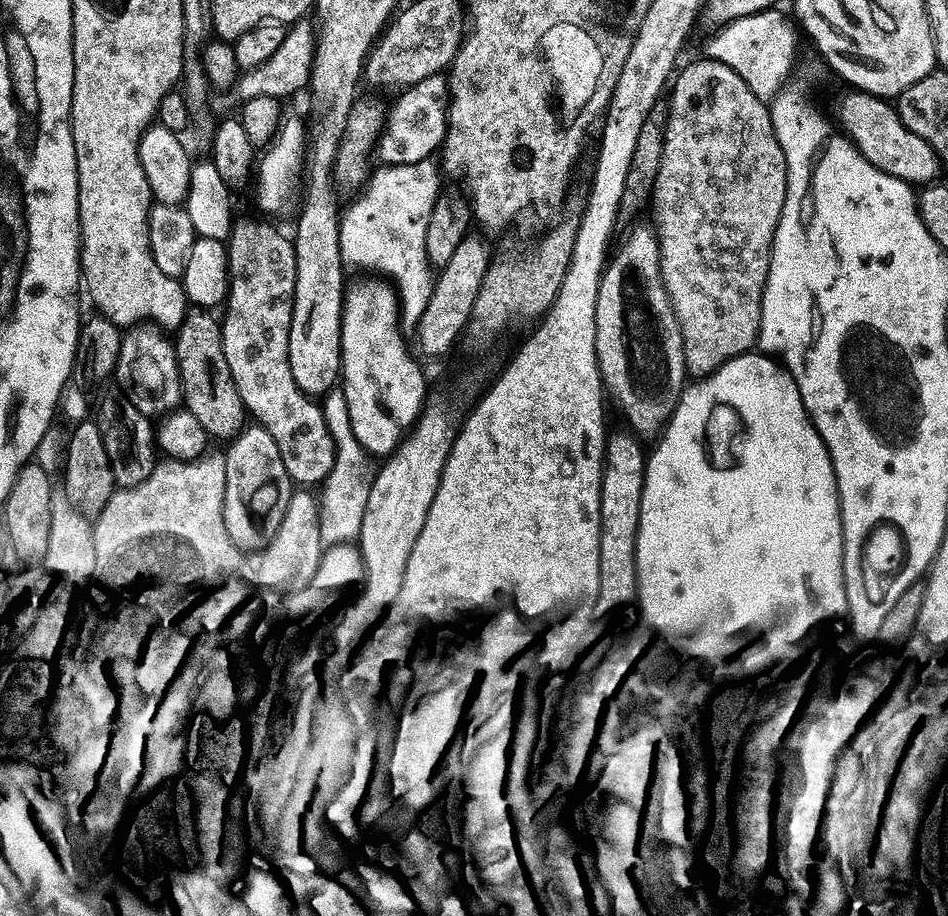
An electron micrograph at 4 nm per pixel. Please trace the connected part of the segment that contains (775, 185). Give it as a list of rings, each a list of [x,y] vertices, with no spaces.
[[[701,58],[697,64],[692,64],[684,73],[681,71],[679,75],[675,77],[674,87],[670,92],[670,107],[668,109],[668,129],[664,135],[664,149],[662,150],[662,164],[658,170],[658,178],[656,179],[656,186],[652,189],[652,199],[650,201],[650,212],[652,208],[652,216],[656,219],[654,223],[654,231],[656,237],[660,240],[660,269],[662,270],[662,278],[664,279],[664,285],[666,290],[670,294],[670,302],[674,306],[674,314],[678,318],[678,326],[682,330],[682,342],[684,343],[684,353],[686,354],[686,362],[688,363],[687,371],[693,372],[693,377],[703,378],[711,376],[713,372],[721,368],[726,362],[738,358],[739,356],[747,356],[757,347],[760,339],[760,322],[762,320],[762,302],[764,301],[764,290],[766,288],[766,282],[768,281],[768,275],[770,274],[770,262],[772,261],[772,247],[774,246],[774,238],[776,237],[776,231],[778,230],[778,222],[782,218],[782,210],[786,206],[786,194],[788,193],[788,159],[786,154],[782,150],[782,142],[778,142],[778,134],[774,130],[774,122],[772,121],[772,109],[765,101],[758,98],[758,94],[754,94],[754,90],[750,90],[750,86],[746,86],[746,82],[738,75],[734,70],[730,70],[730,66],[726,66],[722,62],[717,60],[709,60],[707,58]]]

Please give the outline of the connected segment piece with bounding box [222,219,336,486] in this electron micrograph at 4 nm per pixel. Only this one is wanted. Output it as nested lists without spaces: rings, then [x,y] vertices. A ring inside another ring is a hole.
[[[237,219],[227,238],[230,287],[226,301],[228,313],[222,316],[222,345],[245,413],[251,419],[253,416],[256,419],[253,421],[267,430],[274,442],[278,442],[278,454],[282,454],[282,460],[286,462],[286,470],[293,485],[320,486],[333,470],[336,446],[327,426],[325,409],[299,388],[290,366],[291,316],[294,314],[298,282],[296,245],[289,237],[287,240],[274,225],[267,224],[272,222],[264,220]]]

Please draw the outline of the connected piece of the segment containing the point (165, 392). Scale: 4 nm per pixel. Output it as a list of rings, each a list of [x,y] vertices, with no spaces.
[[[137,326],[123,337],[114,380],[120,383],[117,384],[119,391],[127,396],[131,404],[138,406],[141,414],[144,411],[144,404],[150,404],[150,406],[166,404],[164,409],[170,413],[170,406],[184,399],[176,345],[164,336],[167,335],[155,327]]]

